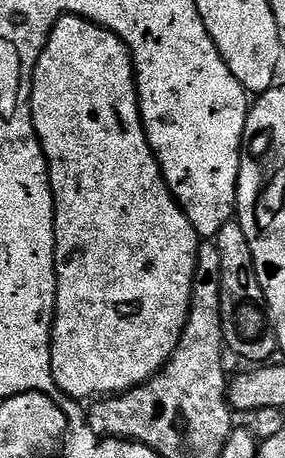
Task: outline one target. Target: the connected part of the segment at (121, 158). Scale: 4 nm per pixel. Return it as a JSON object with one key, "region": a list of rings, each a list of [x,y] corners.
{"region":[[[60,17],[35,63],[33,90],[31,91],[33,126],[37,142],[43,147],[49,164],[49,186],[55,198],[55,271],[57,272],[57,306],[53,316],[51,339],[51,375],[65,393],[66,398],[88,402],[90,399],[111,397],[125,393],[149,381],[167,364],[175,347],[181,342],[185,324],[189,318],[189,304],[193,280],[197,270],[197,246],[199,238],[191,219],[181,209],[169,184],[165,182],[157,157],[149,145],[147,125],[141,121],[141,108],[137,98],[137,72],[133,69],[133,55],[110,29],[88,21],[86,17]]]}

